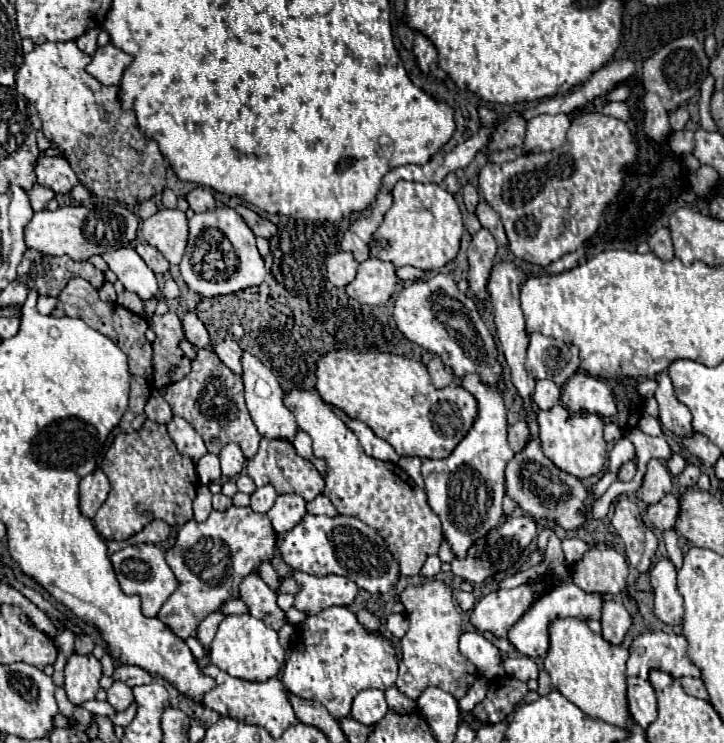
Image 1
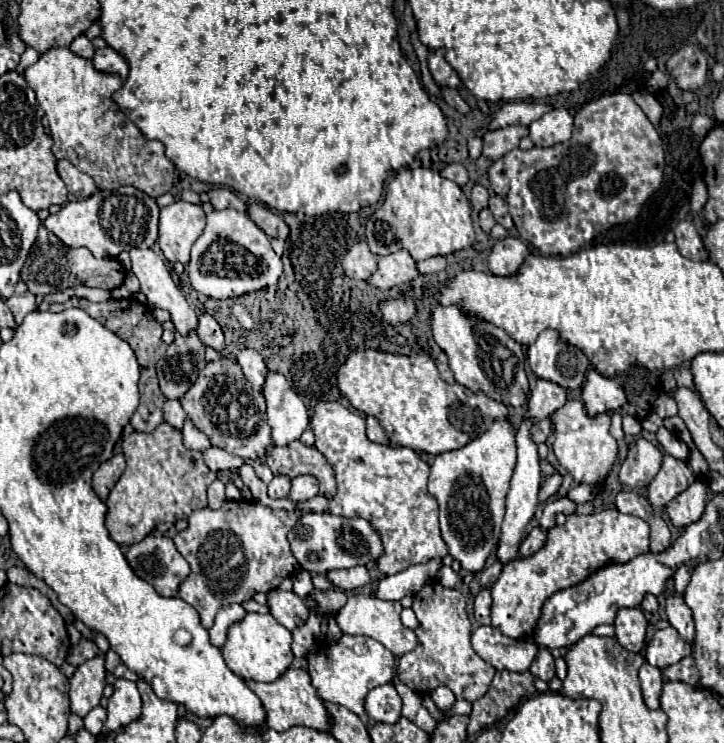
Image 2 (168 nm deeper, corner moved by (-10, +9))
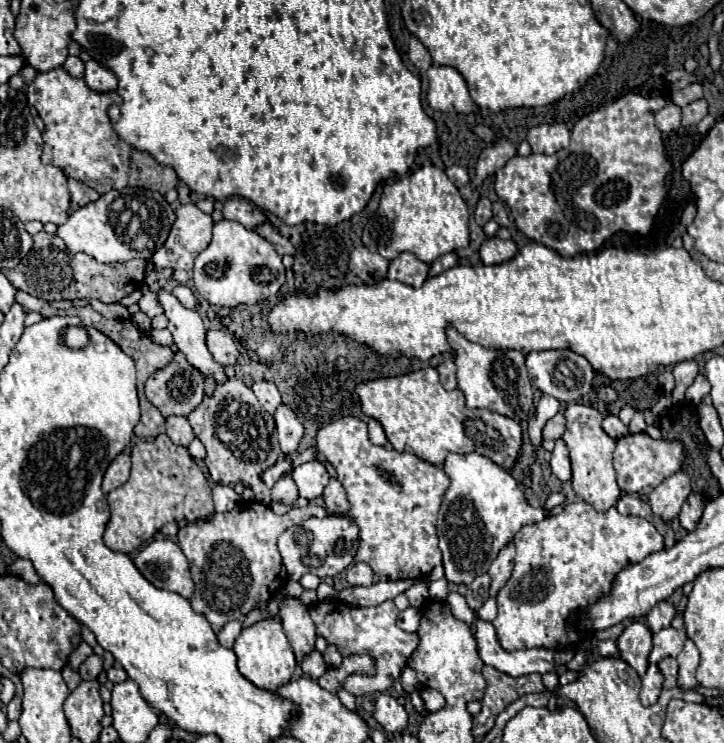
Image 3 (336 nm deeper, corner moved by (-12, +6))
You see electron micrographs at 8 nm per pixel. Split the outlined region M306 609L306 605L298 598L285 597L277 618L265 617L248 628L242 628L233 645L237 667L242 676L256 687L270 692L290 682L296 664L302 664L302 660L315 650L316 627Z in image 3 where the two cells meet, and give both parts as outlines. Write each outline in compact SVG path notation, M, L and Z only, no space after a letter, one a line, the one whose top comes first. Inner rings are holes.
M287 598L283 601L277 619L282 623L285 635L296 656L297 663L315 650L316 627L306 610L306 605L298 598Z
M265 617L248 628L242 628L234 642L233 650L242 676L254 683L256 687L266 691L275 692L286 685L292 679L292 673L296 669L296 656L282 628L282 623L277 618Z

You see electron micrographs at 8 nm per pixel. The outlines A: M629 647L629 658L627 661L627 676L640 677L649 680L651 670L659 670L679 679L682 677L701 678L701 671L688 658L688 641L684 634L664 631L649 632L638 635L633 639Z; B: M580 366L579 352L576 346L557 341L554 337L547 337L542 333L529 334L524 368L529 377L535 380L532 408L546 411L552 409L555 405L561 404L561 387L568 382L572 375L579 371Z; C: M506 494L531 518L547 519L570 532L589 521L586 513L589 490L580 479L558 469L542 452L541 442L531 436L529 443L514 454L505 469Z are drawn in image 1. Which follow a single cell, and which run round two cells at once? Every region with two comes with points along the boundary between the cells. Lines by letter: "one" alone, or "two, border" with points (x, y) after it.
A: one
B: two, border (535, 380), (550, 379), (560, 387)
C: one

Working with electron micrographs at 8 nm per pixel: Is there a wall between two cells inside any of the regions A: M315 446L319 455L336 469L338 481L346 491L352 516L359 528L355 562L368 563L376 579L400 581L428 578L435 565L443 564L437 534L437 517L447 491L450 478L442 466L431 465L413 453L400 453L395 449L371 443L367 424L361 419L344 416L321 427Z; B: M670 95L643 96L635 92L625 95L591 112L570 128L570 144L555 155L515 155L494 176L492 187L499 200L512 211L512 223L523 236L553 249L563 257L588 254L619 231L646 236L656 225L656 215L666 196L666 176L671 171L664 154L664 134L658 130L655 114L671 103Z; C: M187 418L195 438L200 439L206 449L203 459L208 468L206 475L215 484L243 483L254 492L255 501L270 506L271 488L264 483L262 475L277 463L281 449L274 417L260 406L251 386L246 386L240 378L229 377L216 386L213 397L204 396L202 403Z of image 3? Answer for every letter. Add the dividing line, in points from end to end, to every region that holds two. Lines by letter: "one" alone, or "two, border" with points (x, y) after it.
A: one
B: one
C: one

